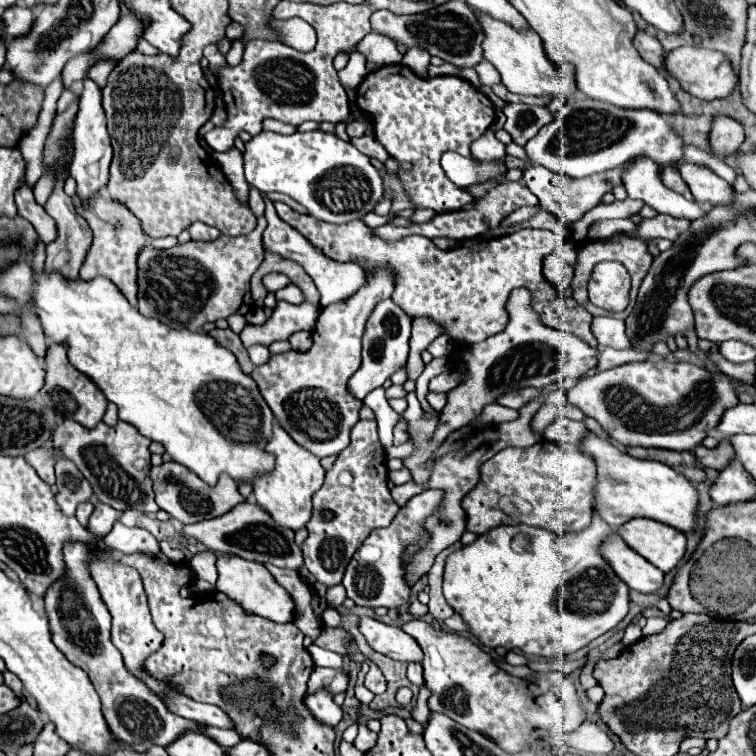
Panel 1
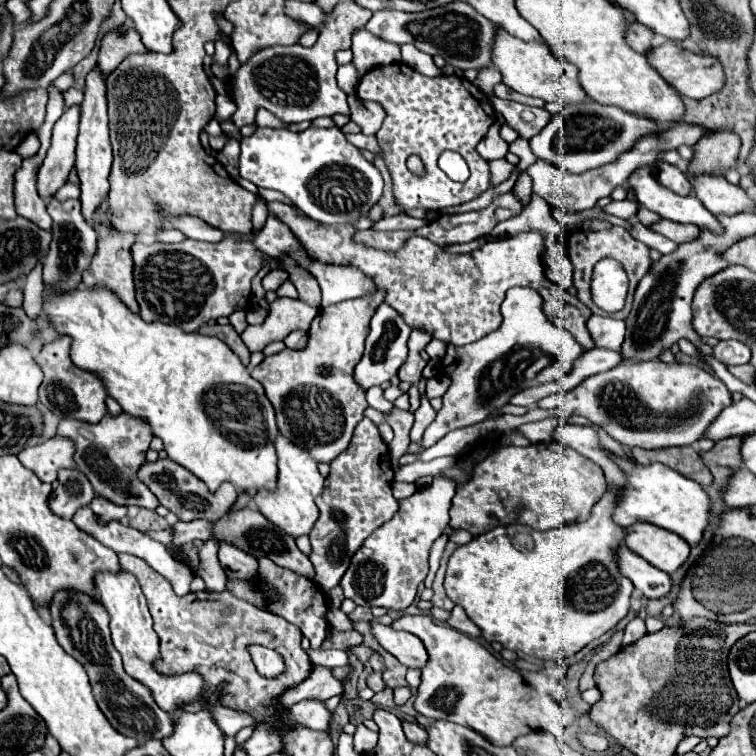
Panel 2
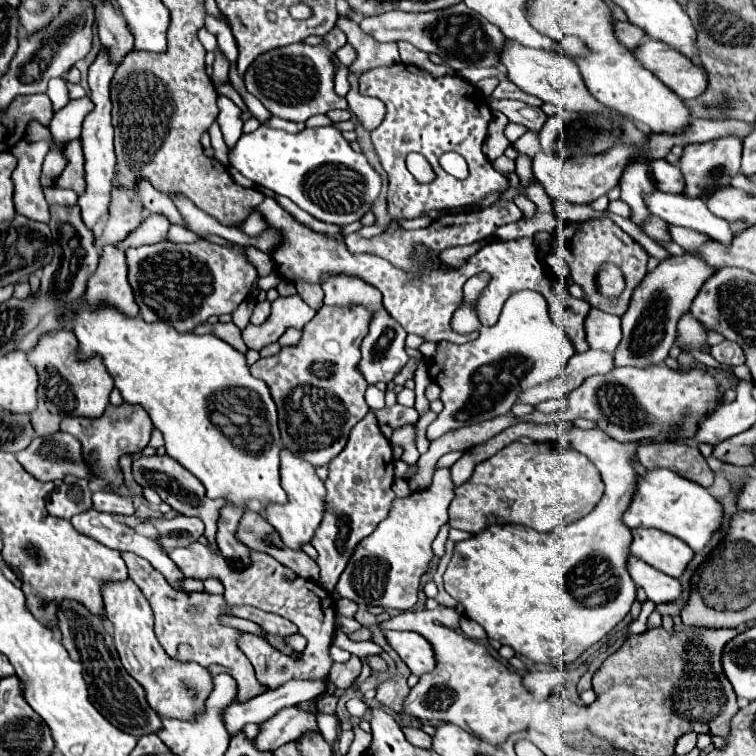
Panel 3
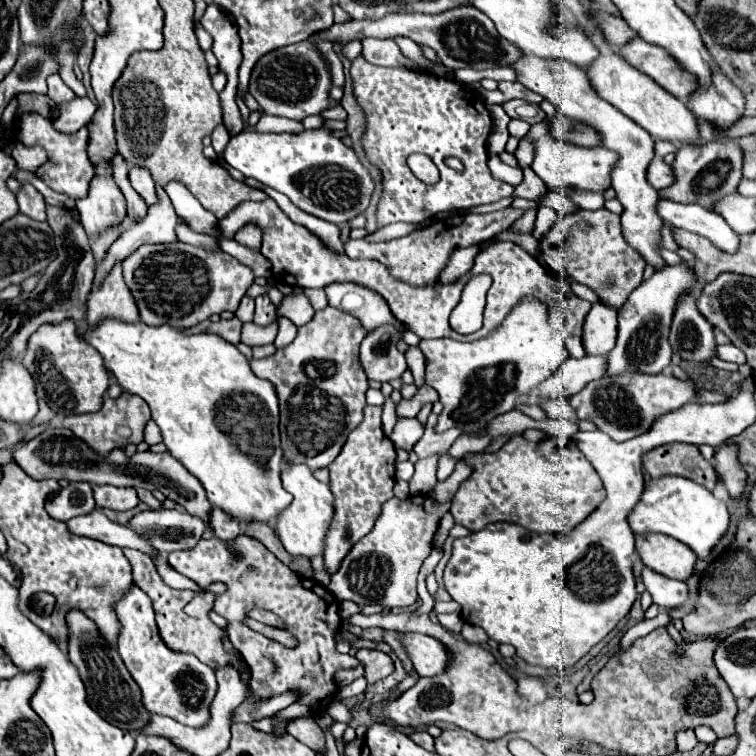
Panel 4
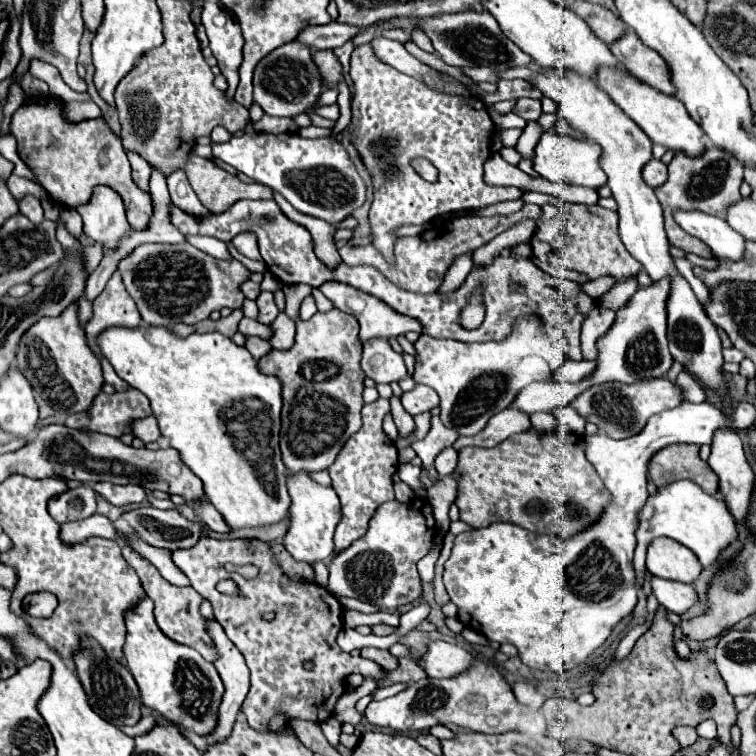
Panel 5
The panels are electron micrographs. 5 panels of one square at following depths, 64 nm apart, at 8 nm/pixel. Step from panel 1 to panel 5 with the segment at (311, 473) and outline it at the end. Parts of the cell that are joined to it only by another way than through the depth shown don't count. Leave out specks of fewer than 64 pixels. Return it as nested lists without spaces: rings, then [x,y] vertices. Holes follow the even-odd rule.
[[[296,472],[286,476],[286,486],[292,496],[292,506],[288,512],[288,530],[284,534],[284,548],[296,560],[304,560],[308,564],[316,560],[328,560],[332,554],[332,536],[340,518],[340,500],[332,488],[320,486],[310,478],[308,472]]]

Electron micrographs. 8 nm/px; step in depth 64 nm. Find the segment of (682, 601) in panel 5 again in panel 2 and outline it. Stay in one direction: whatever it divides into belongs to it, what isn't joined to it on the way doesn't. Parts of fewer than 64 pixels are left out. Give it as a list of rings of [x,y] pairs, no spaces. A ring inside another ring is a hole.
[[[618,546],[614,552],[620,574],[626,576],[634,584],[634,588],[642,592],[646,598],[662,598],[664,594],[670,592],[672,580],[666,572],[658,570],[642,556],[636,556],[626,546]]]

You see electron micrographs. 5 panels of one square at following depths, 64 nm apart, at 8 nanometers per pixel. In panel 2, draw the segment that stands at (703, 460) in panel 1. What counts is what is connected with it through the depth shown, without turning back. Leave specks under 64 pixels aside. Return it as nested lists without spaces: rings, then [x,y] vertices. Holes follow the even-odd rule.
[[[740,436],[718,440],[710,452],[700,452],[700,456],[704,462],[716,462],[718,466],[728,466],[732,470],[744,468],[744,462],[740,460],[740,440]]]

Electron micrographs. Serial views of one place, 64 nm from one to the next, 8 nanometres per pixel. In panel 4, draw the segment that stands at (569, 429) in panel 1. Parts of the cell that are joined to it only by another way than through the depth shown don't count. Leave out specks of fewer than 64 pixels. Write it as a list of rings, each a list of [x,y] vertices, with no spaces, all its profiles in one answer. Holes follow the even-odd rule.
[[[740,394],[726,404],[688,404],[680,410],[658,418],[652,428],[628,442],[614,442],[608,434],[594,430],[572,434],[572,440],[580,452],[590,460],[590,464],[600,474],[606,498],[604,502],[578,526],[566,534],[536,534],[518,524],[496,522],[486,528],[472,532],[466,538],[454,540],[452,558],[444,570],[446,592],[462,606],[462,618],[470,624],[478,624],[486,634],[500,642],[512,644],[516,656],[534,666],[558,668],[574,666],[594,644],[598,644],[632,608],[638,592],[632,574],[632,554],[634,554],[634,532],[628,528],[628,512],[640,500],[644,488],[642,476],[642,454],[668,442],[686,444],[710,444],[718,448],[730,438],[730,416],[740,416]]]

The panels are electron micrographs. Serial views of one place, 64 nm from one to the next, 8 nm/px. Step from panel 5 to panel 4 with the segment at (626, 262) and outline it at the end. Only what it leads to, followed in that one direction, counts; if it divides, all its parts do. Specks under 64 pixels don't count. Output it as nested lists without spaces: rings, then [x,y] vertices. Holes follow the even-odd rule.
[[[580,210],[565,217],[558,218],[550,232],[540,240],[542,254],[554,256],[570,274],[570,278],[594,290],[602,304],[610,306],[612,310],[620,310],[628,300],[630,292],[642,282],[642,272],[646,266],[644,258],[624,240],[620,216],[608,210]],[[610,276],[616,280],[612,288],[604,284],[604,280],[608,280]]]

